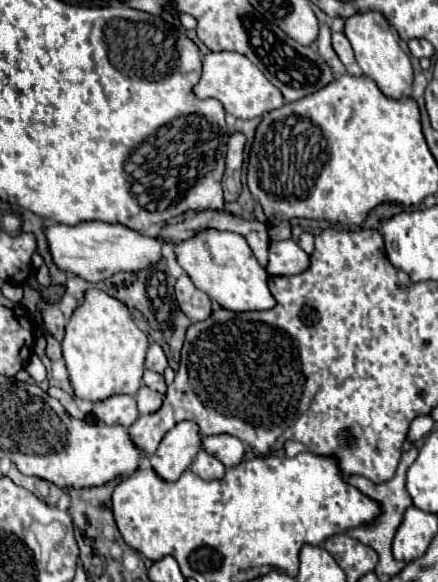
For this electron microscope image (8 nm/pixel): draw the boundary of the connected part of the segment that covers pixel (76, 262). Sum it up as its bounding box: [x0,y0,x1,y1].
[46,221,166,283]

